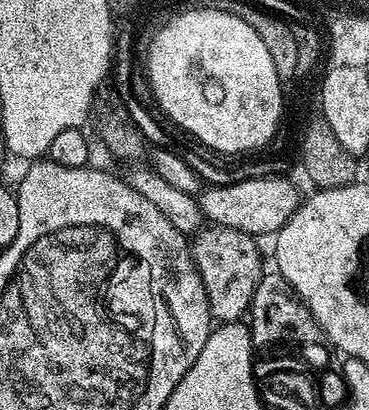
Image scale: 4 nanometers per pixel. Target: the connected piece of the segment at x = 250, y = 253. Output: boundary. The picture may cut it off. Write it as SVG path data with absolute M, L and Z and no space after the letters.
M209 228L207 232L198 231L191 240L193 261L197 264L197 273L209 296L209 315L217 322L237 322L246 315L255 286L263 275L258 241L248 232L234 228Z

